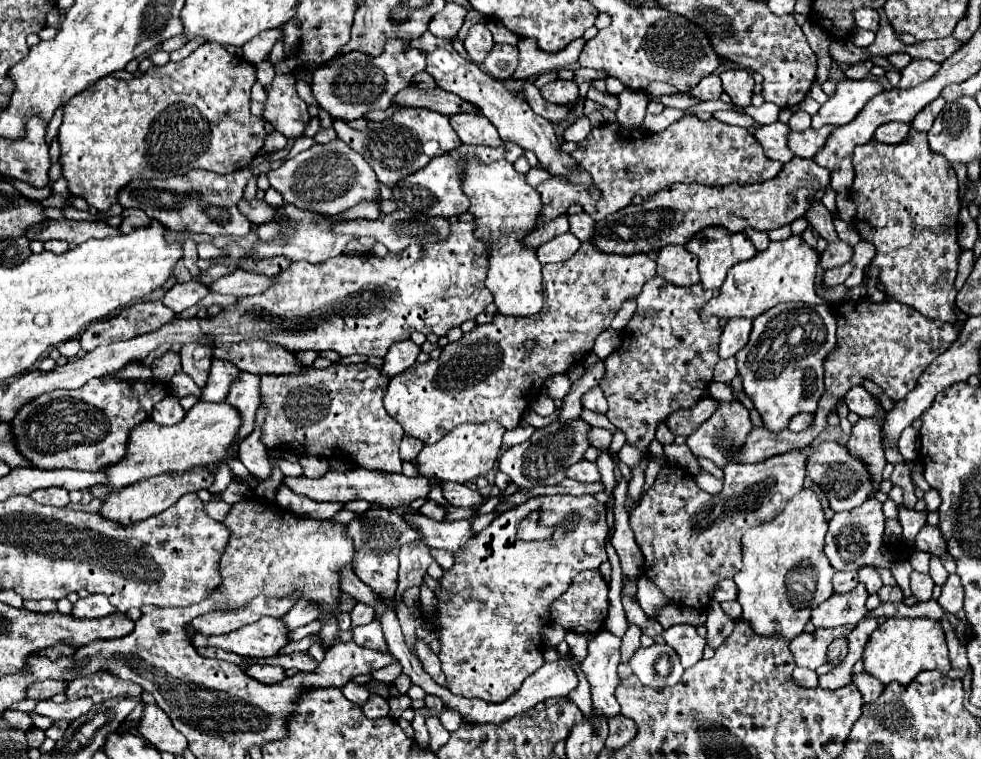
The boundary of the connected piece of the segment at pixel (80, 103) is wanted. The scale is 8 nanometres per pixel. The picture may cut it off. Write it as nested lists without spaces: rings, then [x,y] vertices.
[[[204,43],[194,49],[186,59],[178,63],[166,63],[162,67],[150,67],[140,77],[130,81],[104,77],[74,95],[64,107],[64,119],[58,131],[62,175],[68,179],[68,191],[80,195],[90,207],[106,211],[116,191],[132,179],[168,179],[188,173],[188,169],[200,167],[220,175],[228,175],[236,169],[244,169],[260,153],[266,131],[264,119],[250,115],[250,87],[256,83],[256,65],[244,61],[212,43]]]

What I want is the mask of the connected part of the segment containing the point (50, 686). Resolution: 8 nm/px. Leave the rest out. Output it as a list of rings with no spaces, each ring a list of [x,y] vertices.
[[[40,681],[36,685],[30,685],[28,697],[38,697],[38,699],[50,699],[56,693],[64,693],[66,685],[62,681]]]

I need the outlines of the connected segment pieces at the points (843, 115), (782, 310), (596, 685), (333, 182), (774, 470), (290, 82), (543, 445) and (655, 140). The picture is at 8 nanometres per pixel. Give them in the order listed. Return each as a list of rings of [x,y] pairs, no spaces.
[[[844,79],[836,83],[836,93],[830,95],[830,99],[812,117],[812,127],[820,129],[824,125],[846,125],[872,97],[880,93],[884,93],[884,87],[878,81]]]
[[[774,305],[754,319],[748,345],[736,353],[738,375],[742,377],[744,393],[754,403],[762,417],[764,429],[780,433],[798,413],[816,413],[824,395],[824,357],[836,345],[836,315],[828,305]]]
[[[600,631],[588,643],[588,657],[582,661],[580,669],[590,683],[592,707],[600,711],[606,719],[620,713],[620,705],[614,697],[614,691],[620,683],[616,667],[620,661],[620,637],[610,631]]]
[[[334,139],[326,145],[312,145],[296,157],[270,171],[270,185],[284,197],[284,203],[294,205],[302,211],[318,215],[340,215],[362,201],[376,201],[380,195],[380,183],[368,161],[356,153],[342,139]]]
[[[782,453],[782,455],[774,455],[762,463],[752,463],[752,465],[742,465],[742,463],[730,463],[724,467],[724,489],[718,493],[718,495],[710,495],[702,489],[698,489],[698,485],[692,481],[692,475],[682,471],[680,467],[676,465],[662,465],[662,471],[658,473],[654,485],[642,495],[642,499],[636,503],[636,507],[632,509],[630,513],[630,529],[634,531],[634,537],[636,537],[636,543],[644,555],[644,565],[642,565],[642,573],[664,593],[664,597],[670,601],[670,603],[676,603],[676,605],[684,605],[684,607],[690,607],[690,609],[696,609],[696,611],[706,611],[710,601],[712,601],[712,593],[718,585],[718,581],[722,579],[728,579],[728,577],[734,577],[738,571],[740,571],[740,565],[742,565],[742,535],[746,529],[750,527],[756,527],[756,525],[764,525],[768,521],[772,521],[778,513],[784,511],[786,503],[804,487],[804,457],[800,457],[800,453]]]
[[[276,75],[266,87],[268,101],[262,117],[286,137],[300,137],[306,123],[310,121],[306,103],[298,97],[294,83],[296,79],[292,75]]]
[[[576,419],[566,425],[554,421],[544,429],[536,429],[528,441],[506,449],[498,459],[498,469],[506,473],[512,483],[516,483],[518,491],[530,491],[538,485],[558,485],[562,479],[566,479],[566,469],[584,459],[584,453],[590,447],[590,429],[592,425],[588,425],[584,419]]]
[[[684,115],[660,133],[648,133],[642,129],[624,129],[618,123],[604,123],[592,129],[580,143],[580,149],[572,153],[576,163],[592,173],[596,187],[602,191],[600,201],[592,201],[588,191],[578,185],[570,185],[562,177],[550,177],[540,183],[536,191],[544,197],[544,213],[540,213],[540,225],[562,213],[572,203],[584,207],[584,211],[600,221],[610,213],[624,209],[634,195],[648,199],[658,191],[674,183],[702,183],[702,185],[748,185],[754,181],[766,181],[780,173],[782,163],[764,155],[764,149],[748,129],[722,123],[718,119],[700,121],[694,115]]]

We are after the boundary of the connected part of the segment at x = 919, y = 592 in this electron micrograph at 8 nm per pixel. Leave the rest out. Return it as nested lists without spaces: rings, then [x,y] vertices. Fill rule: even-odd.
[[[912,571],[912,573],[910,573],[910,589],[912,589],[912,595],[914,595],[918,601],[928,601],[928,599],[932,599],[934,581],[930,579],[928,573]]]

